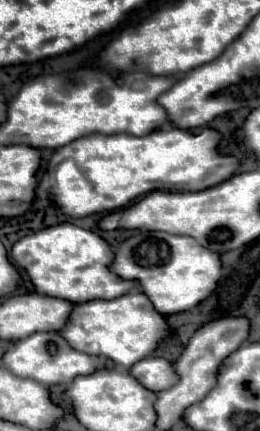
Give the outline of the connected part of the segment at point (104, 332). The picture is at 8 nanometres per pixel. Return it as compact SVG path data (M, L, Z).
M134 290L114 300L92 300L76 304L66 328L60 332L72 348L90 356L104 356L114 360L118 370L128 370L138 360L150 356L158 344L170 336L170 324L152 308L152 302L144 292Z

